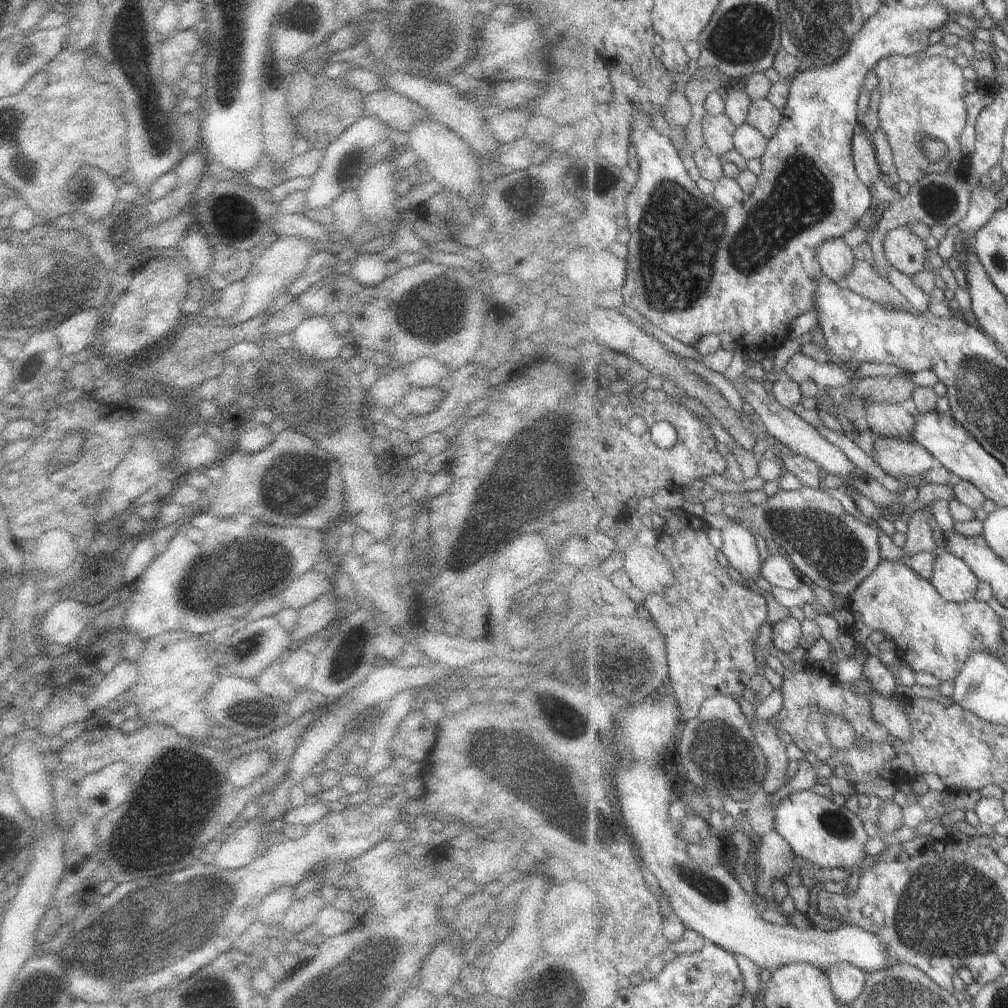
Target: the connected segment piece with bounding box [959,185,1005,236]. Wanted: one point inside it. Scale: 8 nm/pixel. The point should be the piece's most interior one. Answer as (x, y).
(985, 203)

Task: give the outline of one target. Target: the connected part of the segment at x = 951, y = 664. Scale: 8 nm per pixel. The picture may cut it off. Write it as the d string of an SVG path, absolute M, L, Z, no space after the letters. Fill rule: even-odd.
M883 558L876 570L849 595L849 610L874 631L882 631L897 644L899 656L914 671L930 672L940 680L956 681L972 652L990 650L1006 656L1002 618L980 600L948 601L930 579L920 576L902 560Z

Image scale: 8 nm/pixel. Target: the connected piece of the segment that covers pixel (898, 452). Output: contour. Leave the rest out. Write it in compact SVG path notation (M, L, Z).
M876 437L875 461L892 477L917 476L939 465L934 453L914 440Z

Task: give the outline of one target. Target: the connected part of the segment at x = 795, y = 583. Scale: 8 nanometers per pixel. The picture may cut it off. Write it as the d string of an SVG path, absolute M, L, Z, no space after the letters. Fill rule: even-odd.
M774 549L763 567L763 578L774 589L798 590L802 584L799 571L792 560L782 550Z

